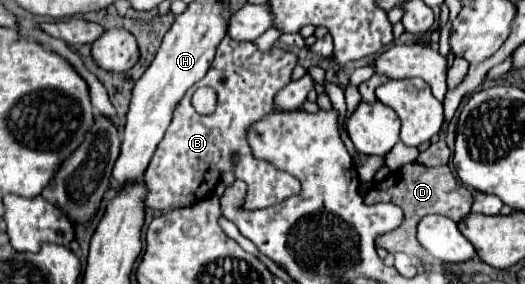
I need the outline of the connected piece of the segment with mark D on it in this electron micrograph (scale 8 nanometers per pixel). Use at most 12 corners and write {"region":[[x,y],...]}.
{"region":[[407,163],[377,181],[365,203],[393,203],[403,223],[375,243],[423,259],[417,223],[461,221],[471,191],[447,165]]}

